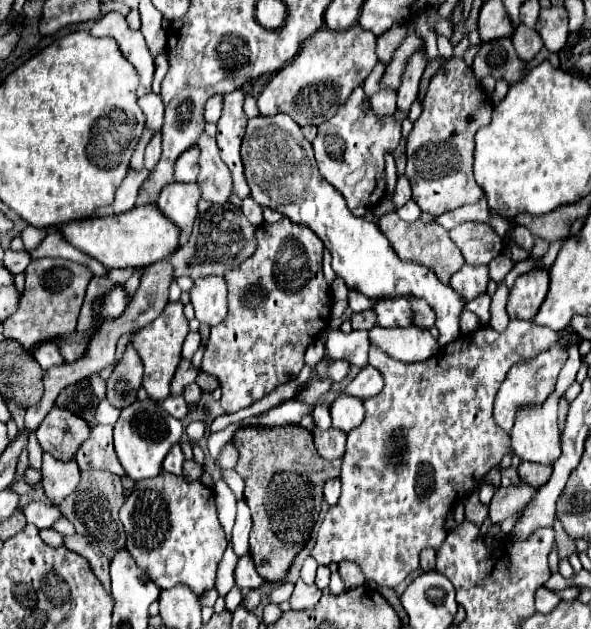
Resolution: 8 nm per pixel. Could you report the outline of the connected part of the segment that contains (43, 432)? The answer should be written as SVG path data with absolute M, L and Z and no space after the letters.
M53 407L35 433L43 451L51 453L59 461L69 461L75 457L83 441L87 441L89 431L91 427L85 419L77 417L69 409Z

